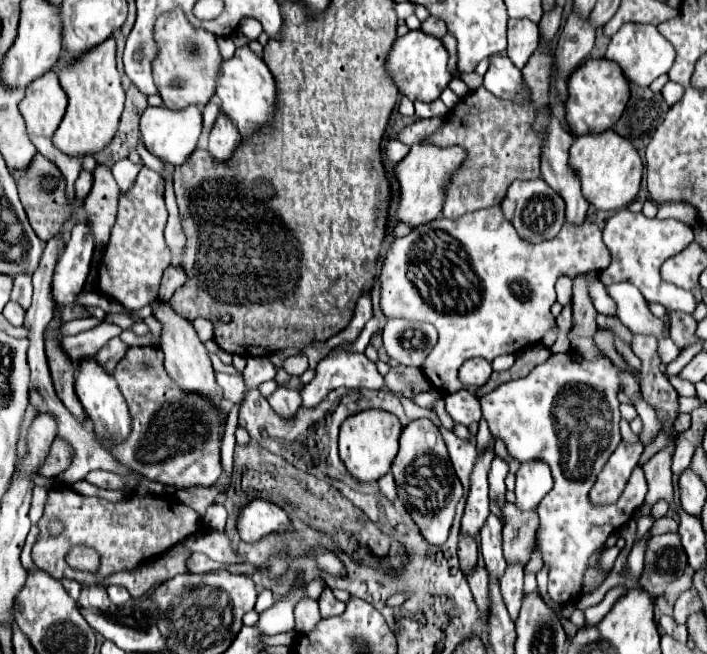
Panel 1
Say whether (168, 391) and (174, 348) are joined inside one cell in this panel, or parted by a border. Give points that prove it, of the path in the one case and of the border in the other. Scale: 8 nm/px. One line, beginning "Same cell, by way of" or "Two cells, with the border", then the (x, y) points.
Two cells, with the border (157, 345), (164, 353), (164, 368), (166, 372), (181, 389), (202, 393), (204, 396), (208, 396), (218, 408), (221, 408)

